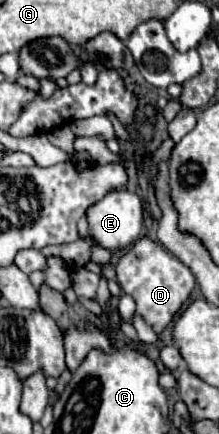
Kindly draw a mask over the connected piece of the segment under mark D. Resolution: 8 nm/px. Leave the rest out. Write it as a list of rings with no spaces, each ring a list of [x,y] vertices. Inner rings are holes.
[[[148,236],[132,244],[132,248],[118,260],[116,276],[122,292],[130,294],[136,300],[136,312],[160,334],[188,300],[190,292],[196,286],[196,278],[174,254],[164,250],[160,244]]]

